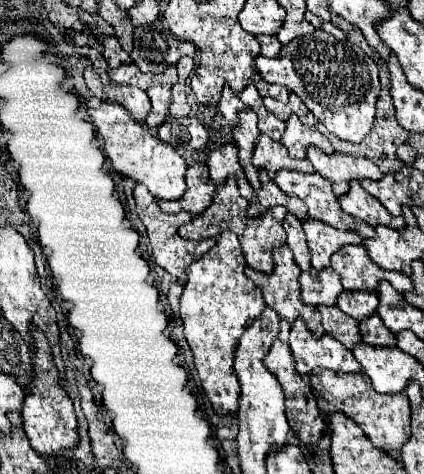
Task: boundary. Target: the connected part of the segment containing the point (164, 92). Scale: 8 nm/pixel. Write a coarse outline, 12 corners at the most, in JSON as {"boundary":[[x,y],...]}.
{"boundary":[[155,85],[147,89],[151,111],[145,125],[155,129],[167,117],[171,87]]}

